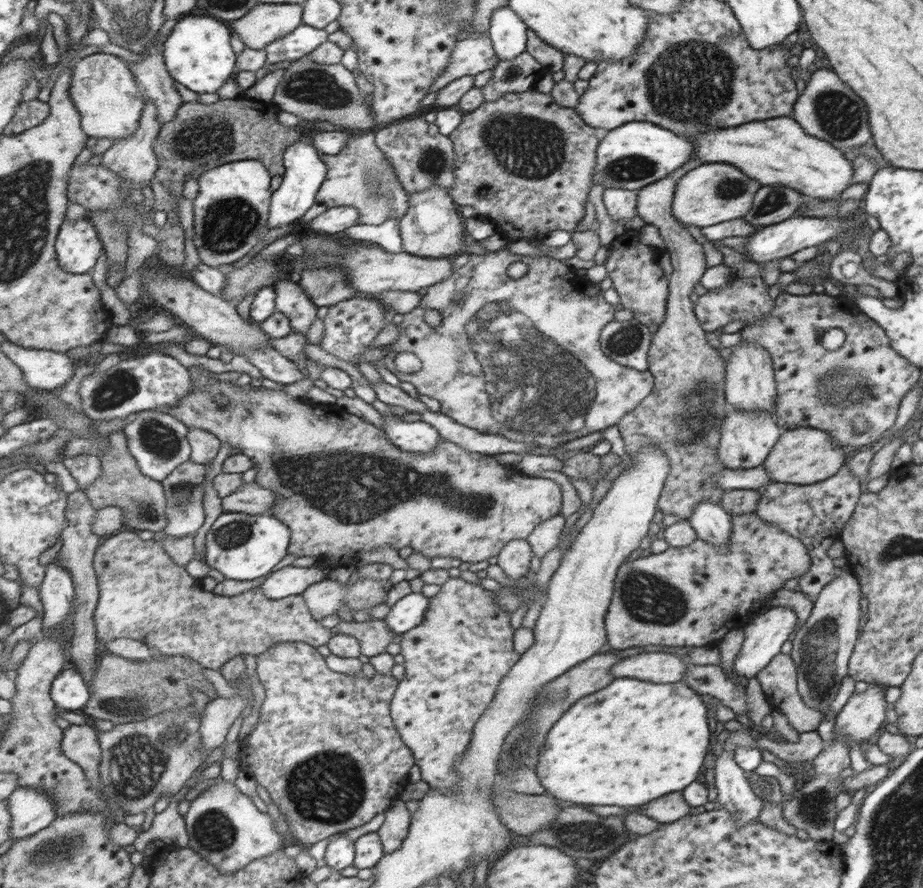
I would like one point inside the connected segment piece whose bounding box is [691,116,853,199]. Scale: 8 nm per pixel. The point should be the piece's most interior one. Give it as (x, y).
(776, 151)

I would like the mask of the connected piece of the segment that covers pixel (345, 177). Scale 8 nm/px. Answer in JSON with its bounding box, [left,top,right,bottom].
[318,131,407,224]

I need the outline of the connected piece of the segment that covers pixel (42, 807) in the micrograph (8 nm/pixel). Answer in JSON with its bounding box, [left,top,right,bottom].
[8,786,59,840]

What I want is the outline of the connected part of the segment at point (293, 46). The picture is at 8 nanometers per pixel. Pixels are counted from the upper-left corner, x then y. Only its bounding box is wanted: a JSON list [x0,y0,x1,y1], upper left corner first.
[265,23,330,64]

